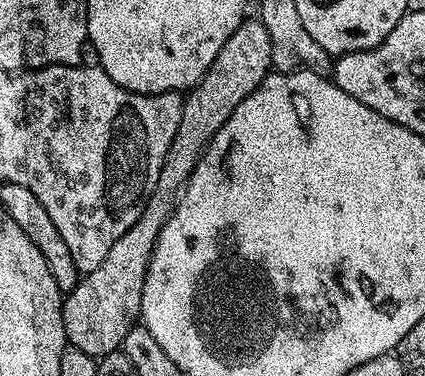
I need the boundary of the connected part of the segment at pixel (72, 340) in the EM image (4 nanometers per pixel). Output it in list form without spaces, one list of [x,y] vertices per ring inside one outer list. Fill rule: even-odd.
[[[244,19],[240,27],[228,35],[228,43],[220,47],[220,55],[212,59],[212,67],[208,67],[200,83],[185,94],[180,111],[180,127],[176,127],[176,135],[168,146],[168,155],[164,155],[164,167],[160,167],[160,179],[156,179],[156,187],[152,187],[152,195],[142,208],[140,219],[136,219],[136,223],[132,223],[132,227],[128,227],[128,231],[124,231],[124,235],[112,243],[100,267],[81,274],[76,287],[63,296],[64,331],[67,342],[73,348],[95,359],[121,350],[124,335],[128,335],[142,312],[144,279],[154,244],[164,223],[174,212],[190,173],[216,131],[228,123],[228,115],[232,115],[232,111],[236,111],[236,107],[240,107],[240,103],[244,103],[244,99],[248,99],[248,95],[260,87],[270,72],[272,39],[268,39],[268,27],[257,19]]]

